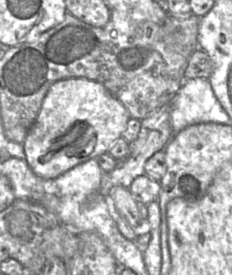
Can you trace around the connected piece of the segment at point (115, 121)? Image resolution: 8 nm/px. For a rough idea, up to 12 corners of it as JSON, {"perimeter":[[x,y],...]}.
{"perimeter":[[101,83],[50,86],[22,143],[37,176],[108,153],[130,118]]}

